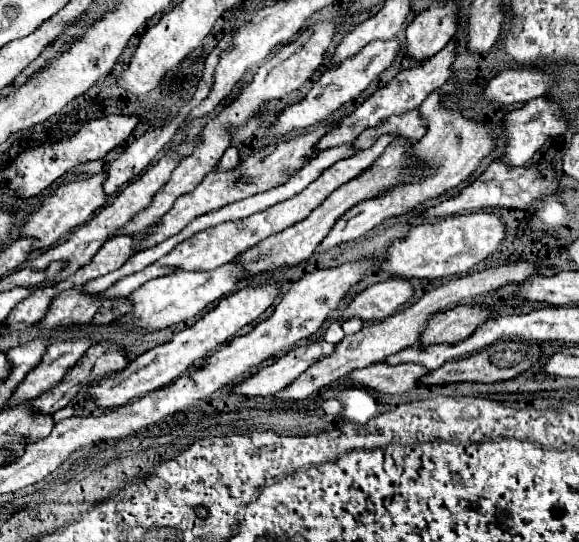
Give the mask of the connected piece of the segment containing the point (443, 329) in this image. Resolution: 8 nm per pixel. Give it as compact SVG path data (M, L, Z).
M456 306L446 312L434 314L428 322L424 332L420 334L418 342L424 346L440 344L440 342L460 342L472 334L472 330L490 318L490 310L482 310L476 306Z

